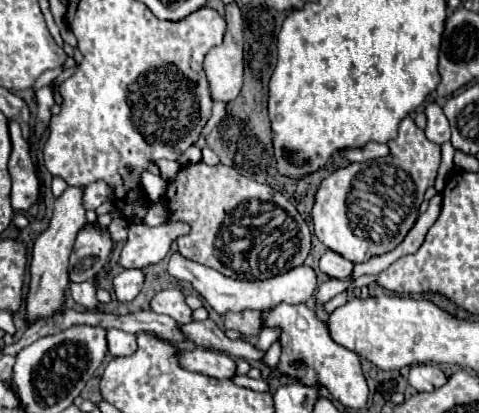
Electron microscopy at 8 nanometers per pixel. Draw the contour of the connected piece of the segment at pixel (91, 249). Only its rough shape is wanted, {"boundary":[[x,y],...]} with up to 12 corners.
{"boundary":[[87,223],[69,261],[69,279],[89,281],[113,249],[107,227]]}

